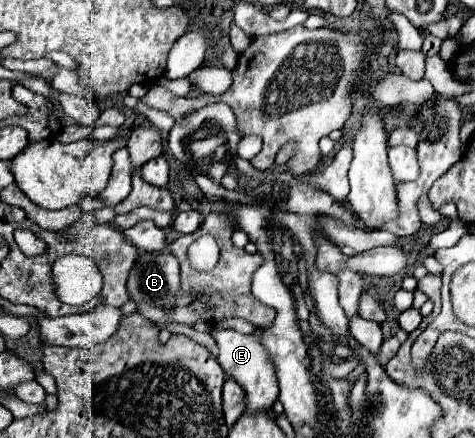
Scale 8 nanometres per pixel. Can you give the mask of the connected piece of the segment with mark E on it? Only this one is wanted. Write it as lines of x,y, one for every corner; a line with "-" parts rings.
233,330
214,332
213,337
219,346
219,364
227,376
233,376
247,394
247,412
255,410
269,410
273,402
279,396
277,388
277,376
275,376
275,366
271,362
269,352
261,344
261,330
255,330
253,334
239,334

